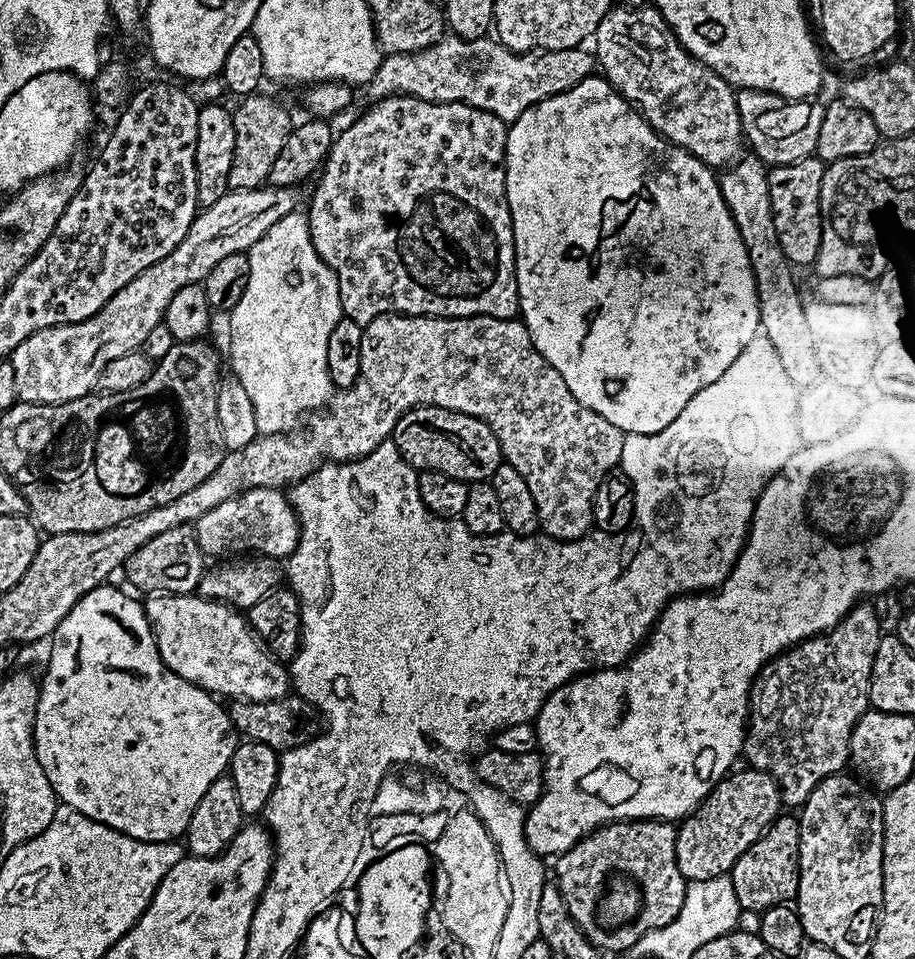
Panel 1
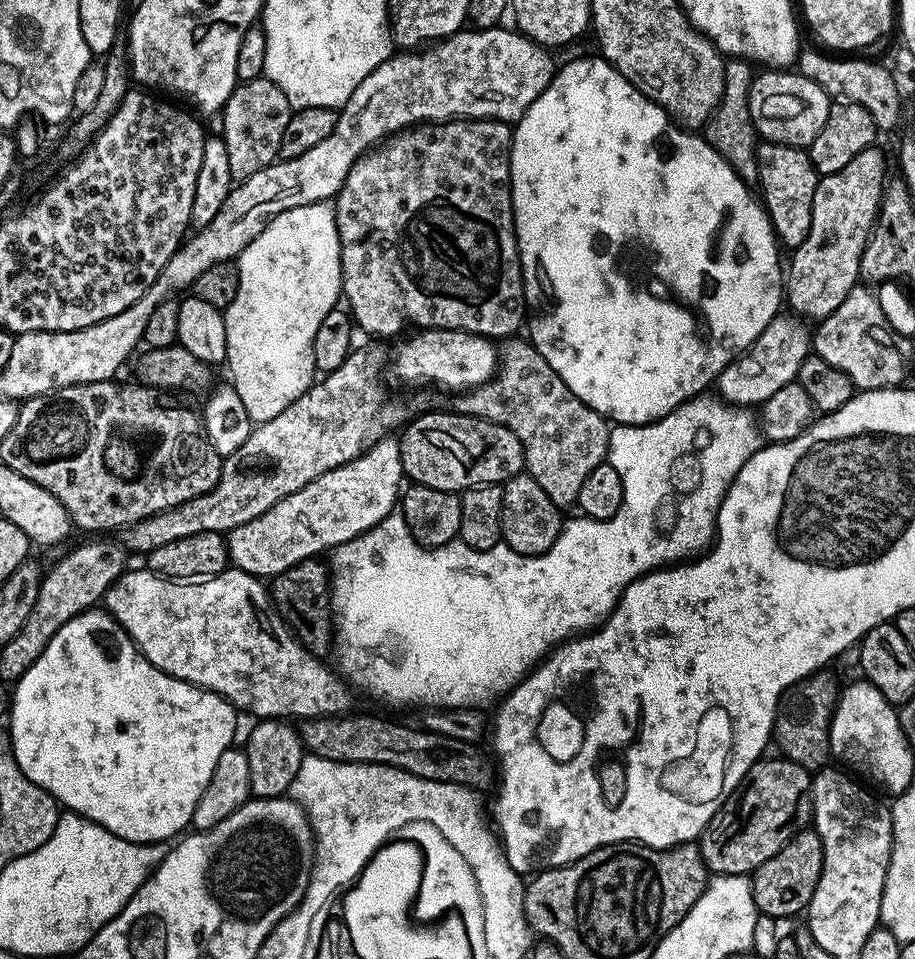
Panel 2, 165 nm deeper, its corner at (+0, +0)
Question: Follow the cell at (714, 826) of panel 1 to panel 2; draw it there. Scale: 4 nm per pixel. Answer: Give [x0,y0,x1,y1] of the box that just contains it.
[698,758,810,876]

